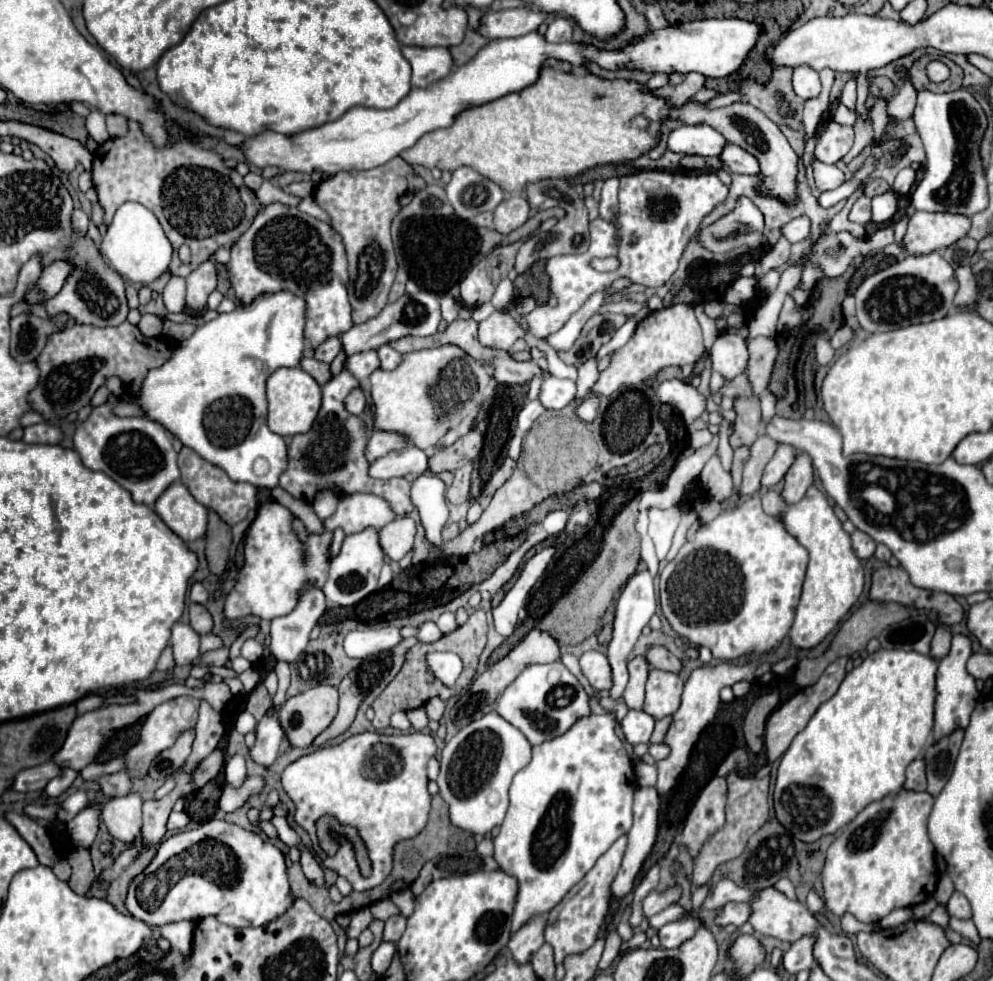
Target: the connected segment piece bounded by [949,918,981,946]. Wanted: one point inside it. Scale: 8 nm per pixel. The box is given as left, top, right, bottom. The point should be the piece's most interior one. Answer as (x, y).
(966, 928)

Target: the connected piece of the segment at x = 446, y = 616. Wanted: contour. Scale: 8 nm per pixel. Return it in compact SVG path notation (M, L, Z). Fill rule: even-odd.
M443 612L443 614L441 614L441 618L437 620L437 626L439 626L439 630L441 630L443 634L449 634L449 632L453 632L453 630L457 628L455 614L453 614L453 612Z

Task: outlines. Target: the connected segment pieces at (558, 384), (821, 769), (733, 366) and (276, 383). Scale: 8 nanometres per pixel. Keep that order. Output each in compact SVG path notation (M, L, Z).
M549 376L541 386L539 400L545 408L561 410L575 400L575 392L577 392L577 386L573 380L559 380L555 376Z
M877 650L875 654L867 656L857 668L853 668L845 680L841 682L837 694L833 698L829 698L827 702L823 702L819 706L819 710L813 714L813 718L809 720L809 724L805 726L805 730L801 730L789 750L783 754L779 770L777 770L777 782L775 782L775 812L777 812L777 820L799 840L803 842L815 842L817 838L825 836L825 834L833 834L837 832L841 826L845 826L847 822L851 822L867 804L871 804L873 800L881 800L887 794L895 794L903 788L905 784L905 768L909 766L909 762L913 762L923 748L929 744L931 738L931 730L933 730L933 704L935 704L935 672L937 672L937 660L931 656L923 656L923 654L915 654L913 650Z
M729 332L717 336L711 348L711 362L715 372L719 372L725 378L733 378L745 368L747 360L749 360L749 352L743 338Z
M279 368L267 380L267 400L269 400L269 428L281 436L305 434L311 430L317 412L321 408L321 386L301 368Z

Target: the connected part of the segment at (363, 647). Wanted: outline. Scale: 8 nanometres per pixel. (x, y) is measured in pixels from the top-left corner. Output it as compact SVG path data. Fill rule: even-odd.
M385 621L383 626L367 626L353 630L345 636L343 648L349 658L367 658L371 654L379 654L381 650L391 650L401 640L400 627L394 621Z

